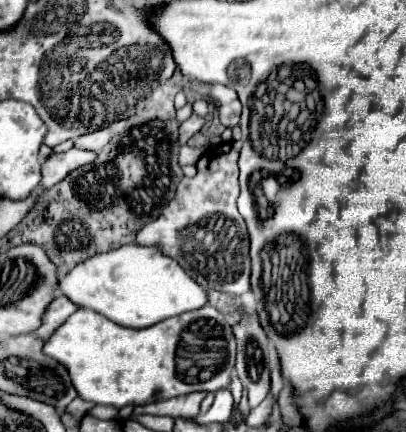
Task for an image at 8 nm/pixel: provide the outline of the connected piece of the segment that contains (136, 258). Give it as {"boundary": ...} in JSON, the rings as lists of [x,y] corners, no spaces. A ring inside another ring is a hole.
{"boundary":[[[122,245],[110,253],[100,253],[98,257],[86,259],[82,265],[76,265],[66,277],[60,277],[60,291],[66,293],[76,305],[94,309],[114,323],[122,327],[152,327],[168,317],[182,315],[186,311],[200,309],[208,303],[208,291],[200,287],[172,257],[164,255],[158,247],[144,247],[144,245]]]}

